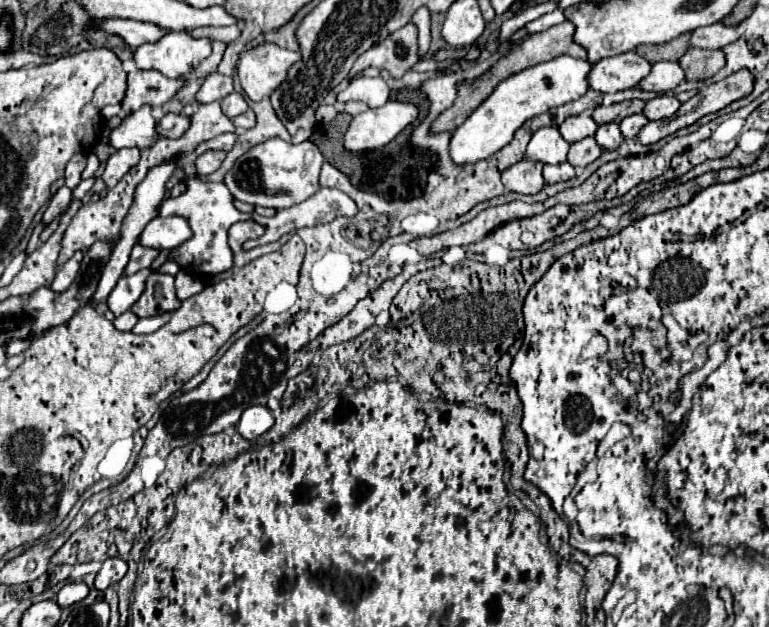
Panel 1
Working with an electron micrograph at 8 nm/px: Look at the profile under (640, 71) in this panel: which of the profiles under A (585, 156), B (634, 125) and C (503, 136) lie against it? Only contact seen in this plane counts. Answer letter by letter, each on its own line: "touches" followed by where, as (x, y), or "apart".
A: apart
B: apart
C: touches (588, 76)

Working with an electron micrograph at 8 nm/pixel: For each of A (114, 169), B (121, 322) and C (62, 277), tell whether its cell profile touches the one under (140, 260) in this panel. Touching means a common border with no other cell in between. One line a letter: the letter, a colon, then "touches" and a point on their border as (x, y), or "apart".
A: apart
B: apart
C: apart

